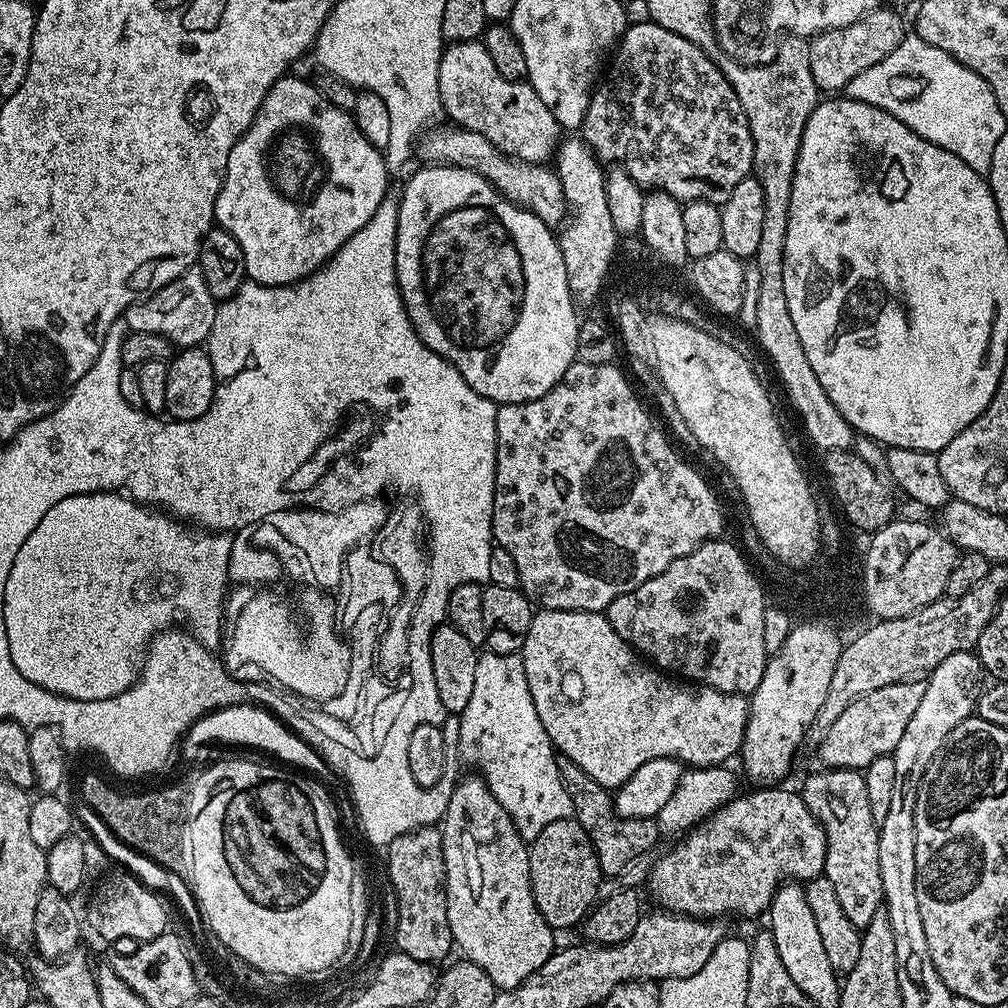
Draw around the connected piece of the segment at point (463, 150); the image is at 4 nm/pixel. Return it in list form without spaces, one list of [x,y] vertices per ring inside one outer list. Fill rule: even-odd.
[[[447,126],[436,132],[429,131],[419,141],[418,149],[425,156],[425,161],[433,164],[449,164],[455,168],[474,170],[486,182],[490,182],[499,190],[502,197],[509,203],[527,209],[551,228],[559,227],[568,216],[569,206],[562,190],[561,180],[555,171],[544,164],[529,164],[526,160],[518,160],[508,156],[490,142],[490,138],[482,138],[482,134],[469,132],[459,126]]]

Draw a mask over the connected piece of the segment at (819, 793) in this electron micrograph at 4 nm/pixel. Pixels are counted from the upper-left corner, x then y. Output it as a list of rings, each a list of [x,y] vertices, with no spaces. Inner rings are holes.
[[[824,768],[804,780],[802,795],[810,814],[822,826],[826,834],[826,862],[823,875],[830,878],[834,891],[838,893],[838,902],[842,902],[842,910],[846,910],[846,918],[854,922],[854,926],[863,930],[870,922],[874,912],[884,902],[884,883],[878,870],[878,834],[880,829],[874,814],[870,814],[870,801],[866,795],[866,782],[863,775],[855,768]]]

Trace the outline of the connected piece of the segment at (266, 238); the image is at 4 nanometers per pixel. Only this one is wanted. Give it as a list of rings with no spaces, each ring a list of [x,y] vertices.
[[[286,74],[274,82],[254,122],[240,135],[234,150],[230,150],[228,170],[216,199],[215,223],[242,246],[247,279],[267,288],[277,288],[296,284],[318,271],[376,216],[389,195],[384,156],[381,149],[363,136],[351,111],[343,112],[338,105],[331,104],[304,78]]]

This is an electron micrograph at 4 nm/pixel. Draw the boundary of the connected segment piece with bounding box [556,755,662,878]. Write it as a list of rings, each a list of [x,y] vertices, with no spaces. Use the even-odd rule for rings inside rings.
[[[557,755],[558,774],[562,774],[562,786],[566,786],[566,794],[570,794],[572,816],[580,823],[582,830],[590,838],[596,851],[598,866],[605,877],[619,878],[624,867],[634,862],[634,858],[648,856],[651,848],[662,840],[660,828],[653,818],[626,818],[616,813],[614,796],[609,789],[604,788],[590,774],[578,766],[568,756]]]

